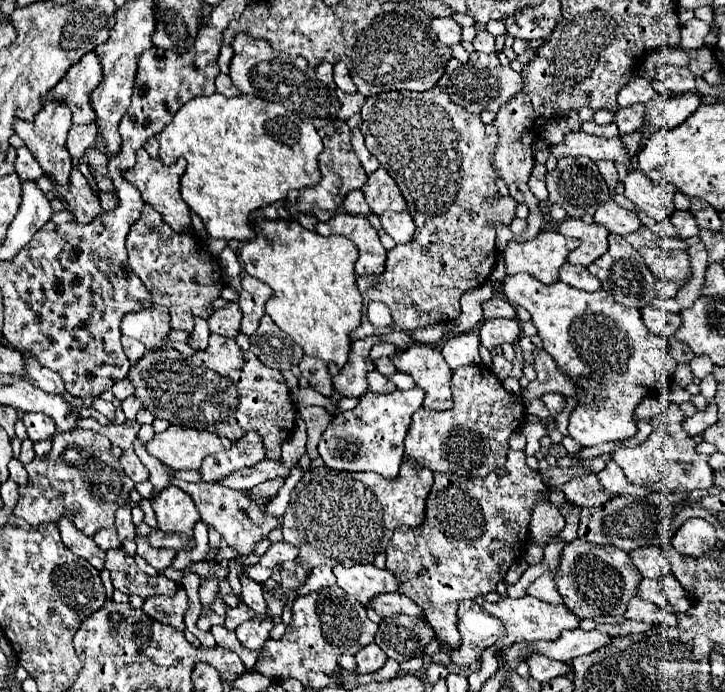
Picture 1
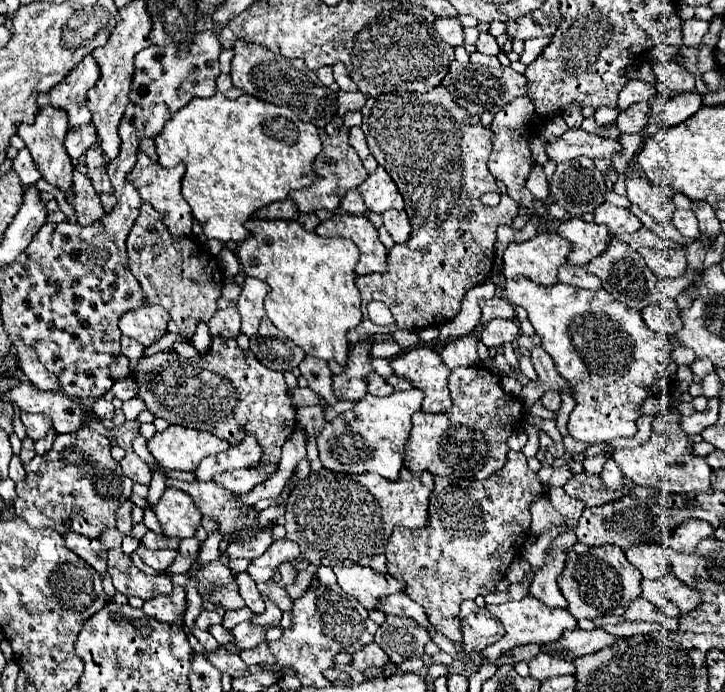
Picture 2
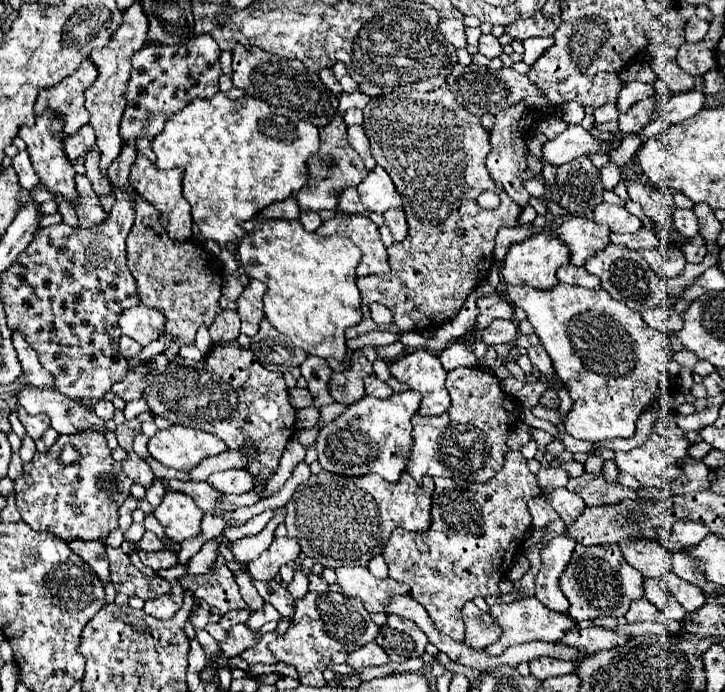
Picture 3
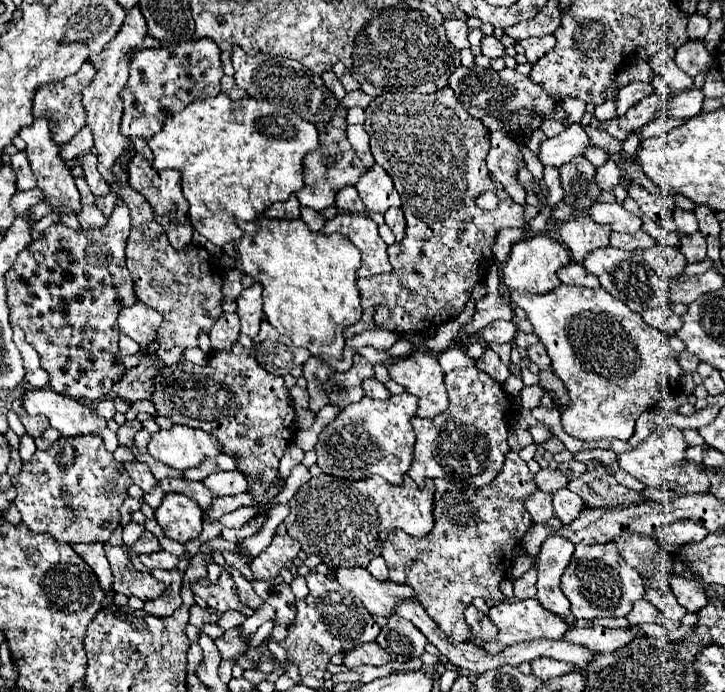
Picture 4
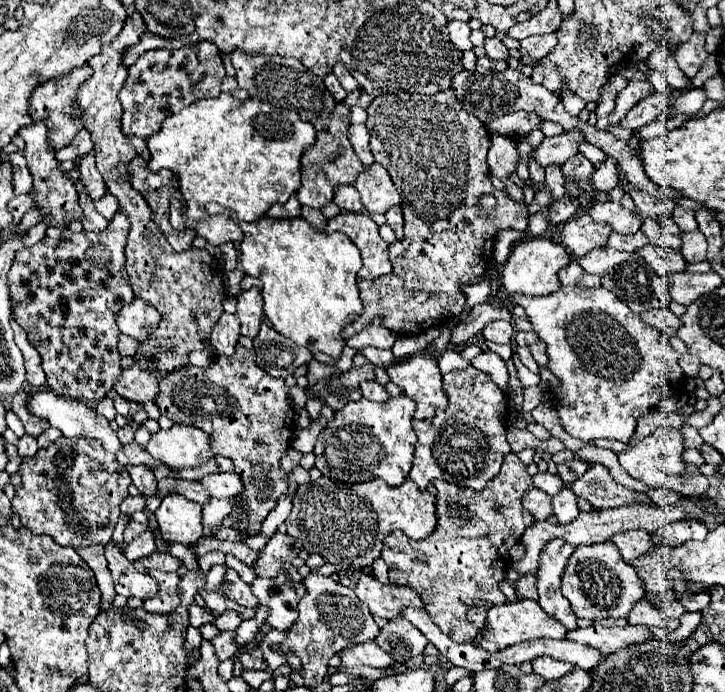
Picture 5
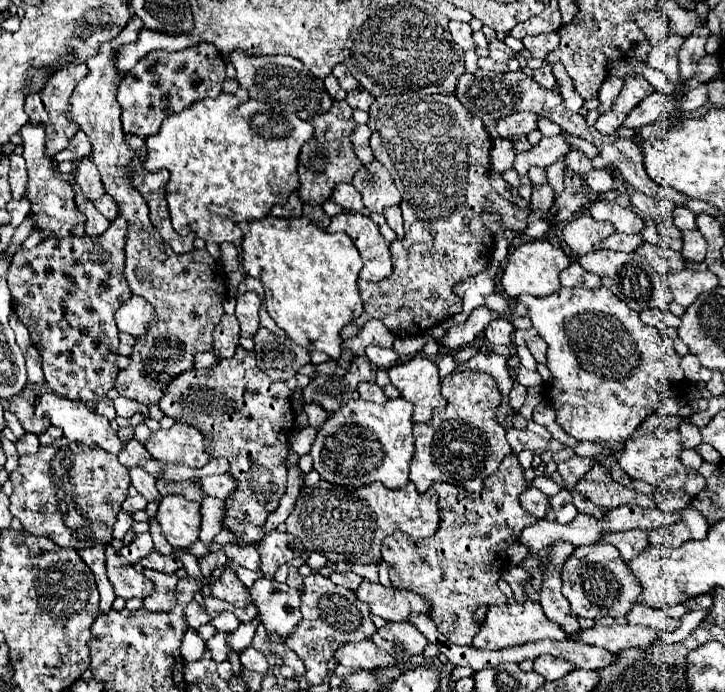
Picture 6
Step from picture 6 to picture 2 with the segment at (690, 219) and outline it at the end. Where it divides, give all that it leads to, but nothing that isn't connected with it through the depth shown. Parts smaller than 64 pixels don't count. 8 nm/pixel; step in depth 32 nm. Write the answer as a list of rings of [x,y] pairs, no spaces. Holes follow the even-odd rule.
[[[674,210],[674,226],[686,238],[699,238],[700,231],[697,218],[692,210]]]

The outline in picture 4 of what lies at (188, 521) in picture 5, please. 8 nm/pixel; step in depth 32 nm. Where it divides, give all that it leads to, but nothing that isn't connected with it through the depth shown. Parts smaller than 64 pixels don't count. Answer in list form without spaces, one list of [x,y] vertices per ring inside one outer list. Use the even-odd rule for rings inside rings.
[[[166,494],[162,504],[154,512],[158,524],[164,528],[166,538],[180,544],[198,538],[202,532],[202,508],[188,500],[184,494]]]

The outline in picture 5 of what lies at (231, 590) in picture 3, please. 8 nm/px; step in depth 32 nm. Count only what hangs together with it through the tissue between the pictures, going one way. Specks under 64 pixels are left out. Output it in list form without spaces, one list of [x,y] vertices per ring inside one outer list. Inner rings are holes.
[[[200,588],[198,594],[202,596],[202,600],[206,602],[206,608],[214,610],[214,614],[222,614],[226,610],[234,610],[240,615],[246,615],[244,618],[252,618],[254,616],[254,610],[251,608],[246,608],[236,604],[234,600],[230,600],[228,596],[224,596],[222,592],[218,594],[216,590],[206,590],[206,588]]]

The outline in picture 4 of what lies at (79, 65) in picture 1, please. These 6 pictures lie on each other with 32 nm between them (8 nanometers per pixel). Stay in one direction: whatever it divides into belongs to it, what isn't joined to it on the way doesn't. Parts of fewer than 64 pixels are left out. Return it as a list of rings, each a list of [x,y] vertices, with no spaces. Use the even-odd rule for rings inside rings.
[[[86,60],[76,74],[56,82],[56,84],[48,84],[48,86],[40,88],[40,92],[36,92],[34,104],[32,104],[32,114],[34,114],[34,118],[48,116],[56,124],[56,142],[58,144],[68,142],[86,124],[86,112],[84,112],[84,106],[82,106],[82,90],[94,80],[94,76],[96,76],[96,70]]]

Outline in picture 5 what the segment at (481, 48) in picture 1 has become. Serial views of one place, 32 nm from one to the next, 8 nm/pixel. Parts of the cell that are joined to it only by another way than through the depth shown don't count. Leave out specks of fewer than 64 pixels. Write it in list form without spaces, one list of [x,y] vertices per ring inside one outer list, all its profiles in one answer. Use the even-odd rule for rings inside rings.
[[[486,38],[484,50],[486,50],[486,56],[492,60],[506,60],[508,58],[508,48],[498,38]]]

